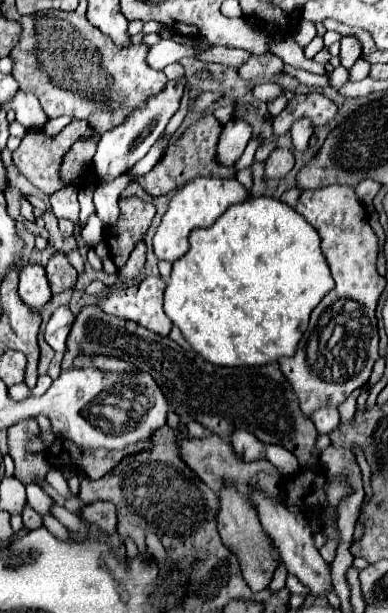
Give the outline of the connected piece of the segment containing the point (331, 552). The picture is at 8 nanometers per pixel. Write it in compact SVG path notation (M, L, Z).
M328 539L322 547L320 547L320 555L322 555L322 559L326 561L326 563L332 563L334 561L334 557L336 557L336 541L334 539Z

